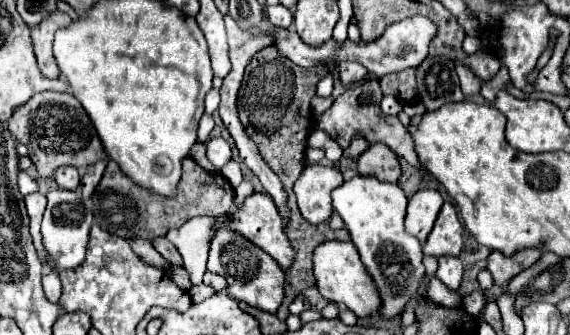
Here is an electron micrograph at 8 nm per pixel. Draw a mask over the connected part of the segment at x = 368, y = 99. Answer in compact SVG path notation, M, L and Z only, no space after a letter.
M372 78L368 80L366 84L360 84L359 86L347 89L342 96L339 96L334 100L332 108L328 112L324 112L322 116L316 118L316 124L320 130L328 132L332 136L332 130L334 130L334 140L342 146L342 148L348 148L350 144L350 138L360 132L364 134L370 144L376 144L376 142L382 142L386 146L390 146L398 156L406 158L412 166L420 168L418 164L418 154L414 150L414 140L410 136L410 132L402 126L402 122L398 120L398 116L386 116L382 114L380 110L380 100L382 100L382 92L380 92L380 86L378 86L378 80Z

